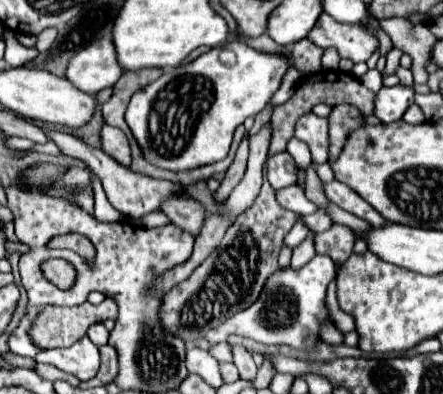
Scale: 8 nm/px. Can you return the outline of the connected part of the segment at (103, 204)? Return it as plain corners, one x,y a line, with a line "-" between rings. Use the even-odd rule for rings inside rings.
86,166
92,181
94,194
94,216
101,222
118,222
124,219
123,215
117,211
108,201
99,178

